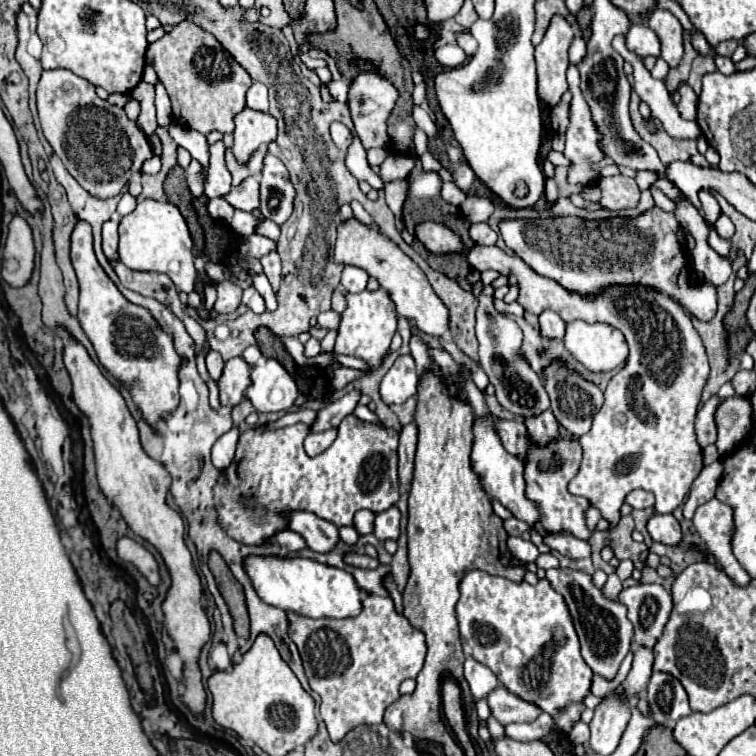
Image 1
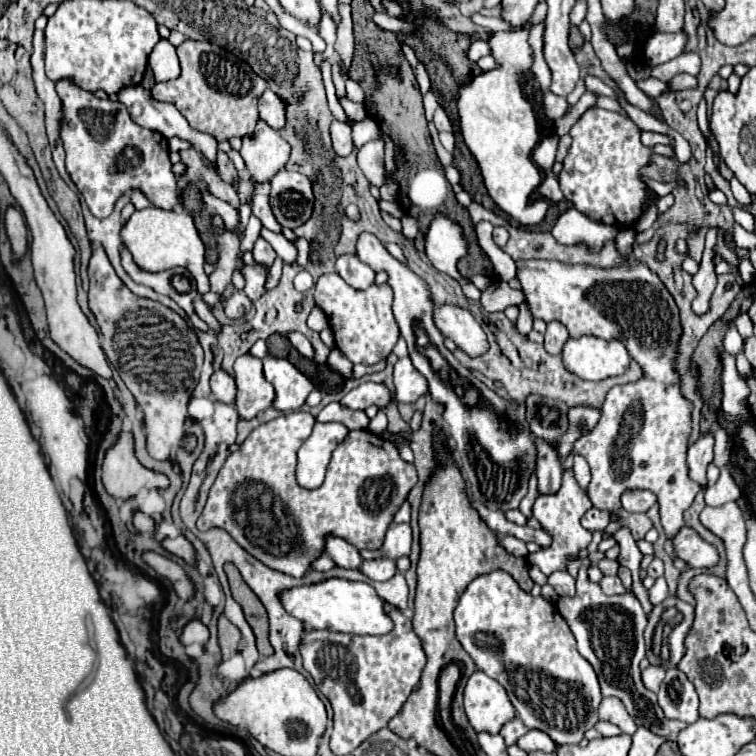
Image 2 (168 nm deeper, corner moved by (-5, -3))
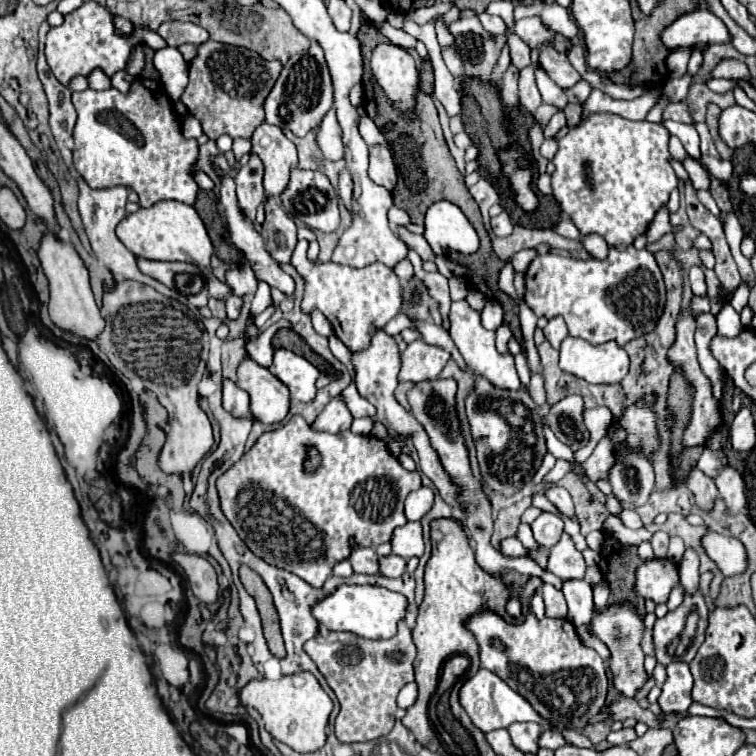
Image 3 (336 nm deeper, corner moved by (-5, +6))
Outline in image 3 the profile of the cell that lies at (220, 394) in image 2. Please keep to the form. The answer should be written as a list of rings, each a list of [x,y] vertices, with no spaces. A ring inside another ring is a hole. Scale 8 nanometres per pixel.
[[[228,378],[222,382],[222,404],[228,412],[232,412],[234,416],[248,416],[248,400],[248,394],[240,386],[236,386],[236,382],[230,382]]]

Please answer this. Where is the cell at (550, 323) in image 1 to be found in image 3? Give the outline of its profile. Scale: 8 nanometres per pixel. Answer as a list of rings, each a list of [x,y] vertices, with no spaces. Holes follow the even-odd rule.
[[[556,316],[548,322],[548,326],[544,328],[544,336],[546,340],[554,346],[554,348],[560,348],[562,340],[568,336],[568,328],[566,328],[566,322],[562,316]]]

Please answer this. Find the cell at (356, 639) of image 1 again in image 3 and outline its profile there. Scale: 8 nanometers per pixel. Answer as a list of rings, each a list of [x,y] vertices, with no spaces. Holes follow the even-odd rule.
[[[406,620],[398,624],[396,636],[388,640],[368,640],[350,632],[330,630],[328,634],[310,638],[304,644],[304,650],[340,702],[340,712],[334,724],[340,742],[368,742],[386,736],[392,730],[398,710],[396,696],[404,684],[414,680],[412,664],[416,660],[416,646]]]

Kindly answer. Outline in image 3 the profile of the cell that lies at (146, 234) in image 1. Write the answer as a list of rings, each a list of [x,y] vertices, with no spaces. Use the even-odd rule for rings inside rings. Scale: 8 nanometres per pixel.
[[[164,200],[156,202],[150,208],[140,208],[134,214],[128,214],[116,228],[116,236],[122,240],[122,244],[140,258],[148,260],[180,260],[180,262],[192,262],[196,264],[208,278],[210,296],[224,298],[230,294],[230,288],[216,280],[216,276],[210,270],[210,256],[212,256],[212,242],[206,234],[204,222],[196,214],[196,210],[188,204],[176,202],[176,200]]]

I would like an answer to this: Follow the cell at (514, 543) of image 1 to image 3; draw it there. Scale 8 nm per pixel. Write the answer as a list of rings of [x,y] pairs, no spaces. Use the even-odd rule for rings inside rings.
[[[562,534],[556,546],[550,548],[548,556],[548,570],[556,574],[562,580],[568,578],[584,578],[586,564],[582,558],[582,552],[576,550],[574,540],[568,534]]]

